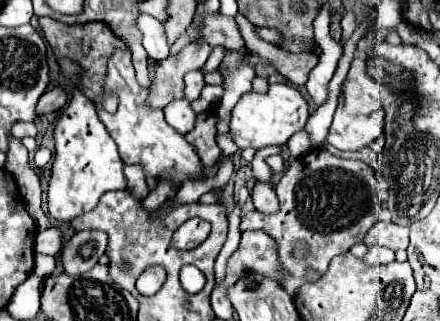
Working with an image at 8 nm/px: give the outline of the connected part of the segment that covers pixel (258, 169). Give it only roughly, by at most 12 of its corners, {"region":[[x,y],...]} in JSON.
{"region":[[270,146],[256,152],[252,160],[254,178],[272,180],[272,172],[264,160],[280,148]]}

